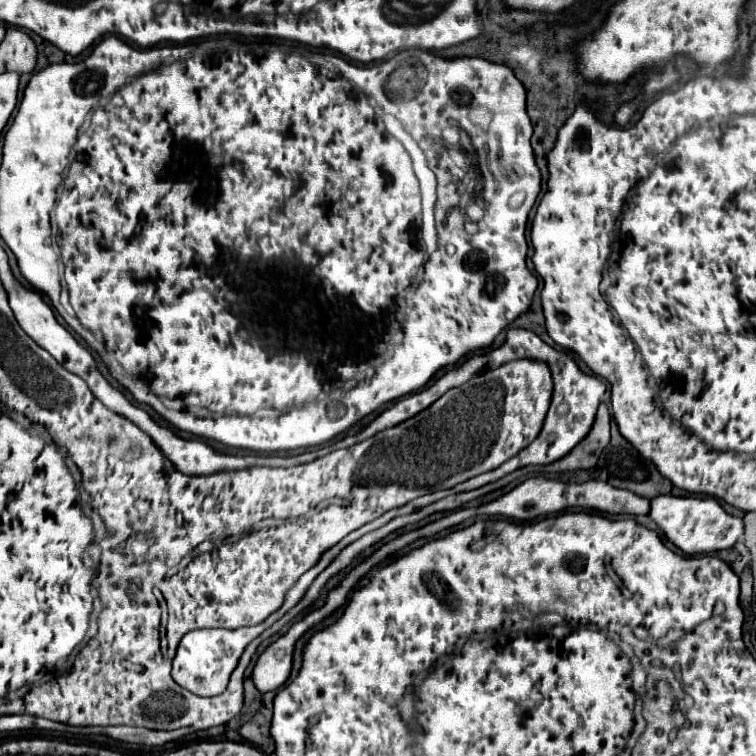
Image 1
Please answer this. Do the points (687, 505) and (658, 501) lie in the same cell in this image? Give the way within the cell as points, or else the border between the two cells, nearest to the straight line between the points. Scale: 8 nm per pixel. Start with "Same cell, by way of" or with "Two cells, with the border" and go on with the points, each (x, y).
Same cell, by way of (672, 507)

